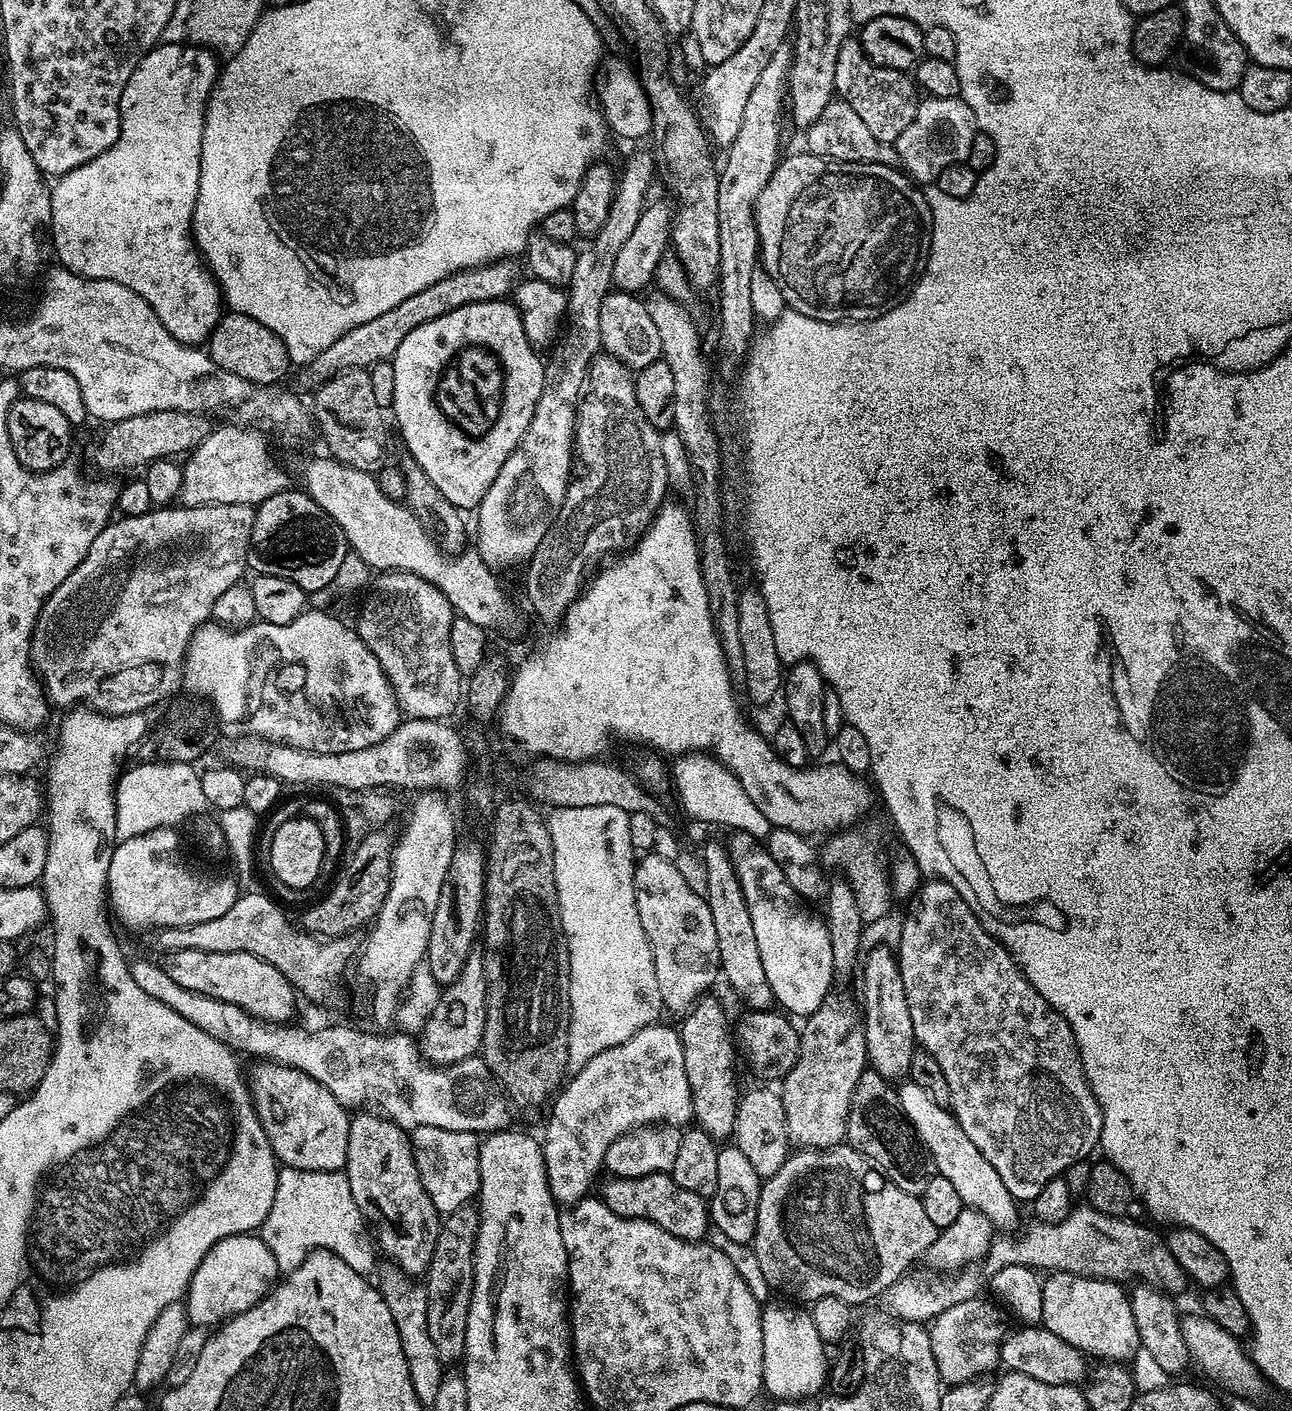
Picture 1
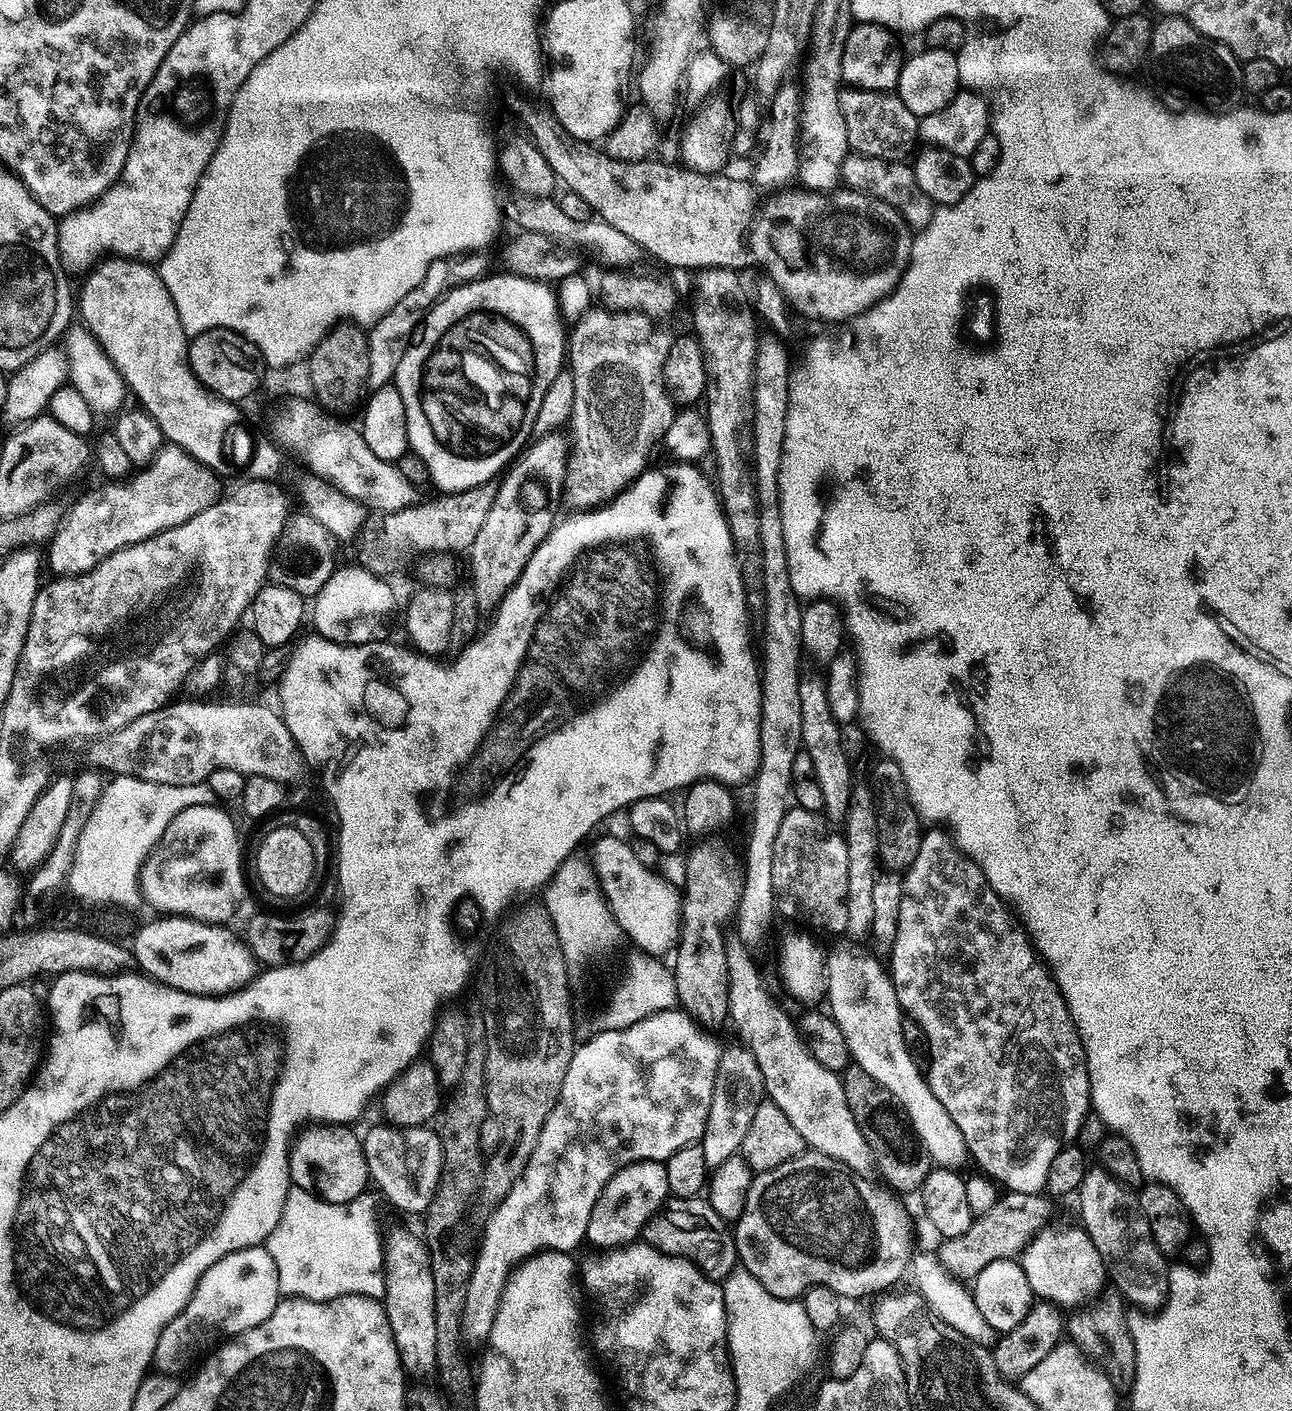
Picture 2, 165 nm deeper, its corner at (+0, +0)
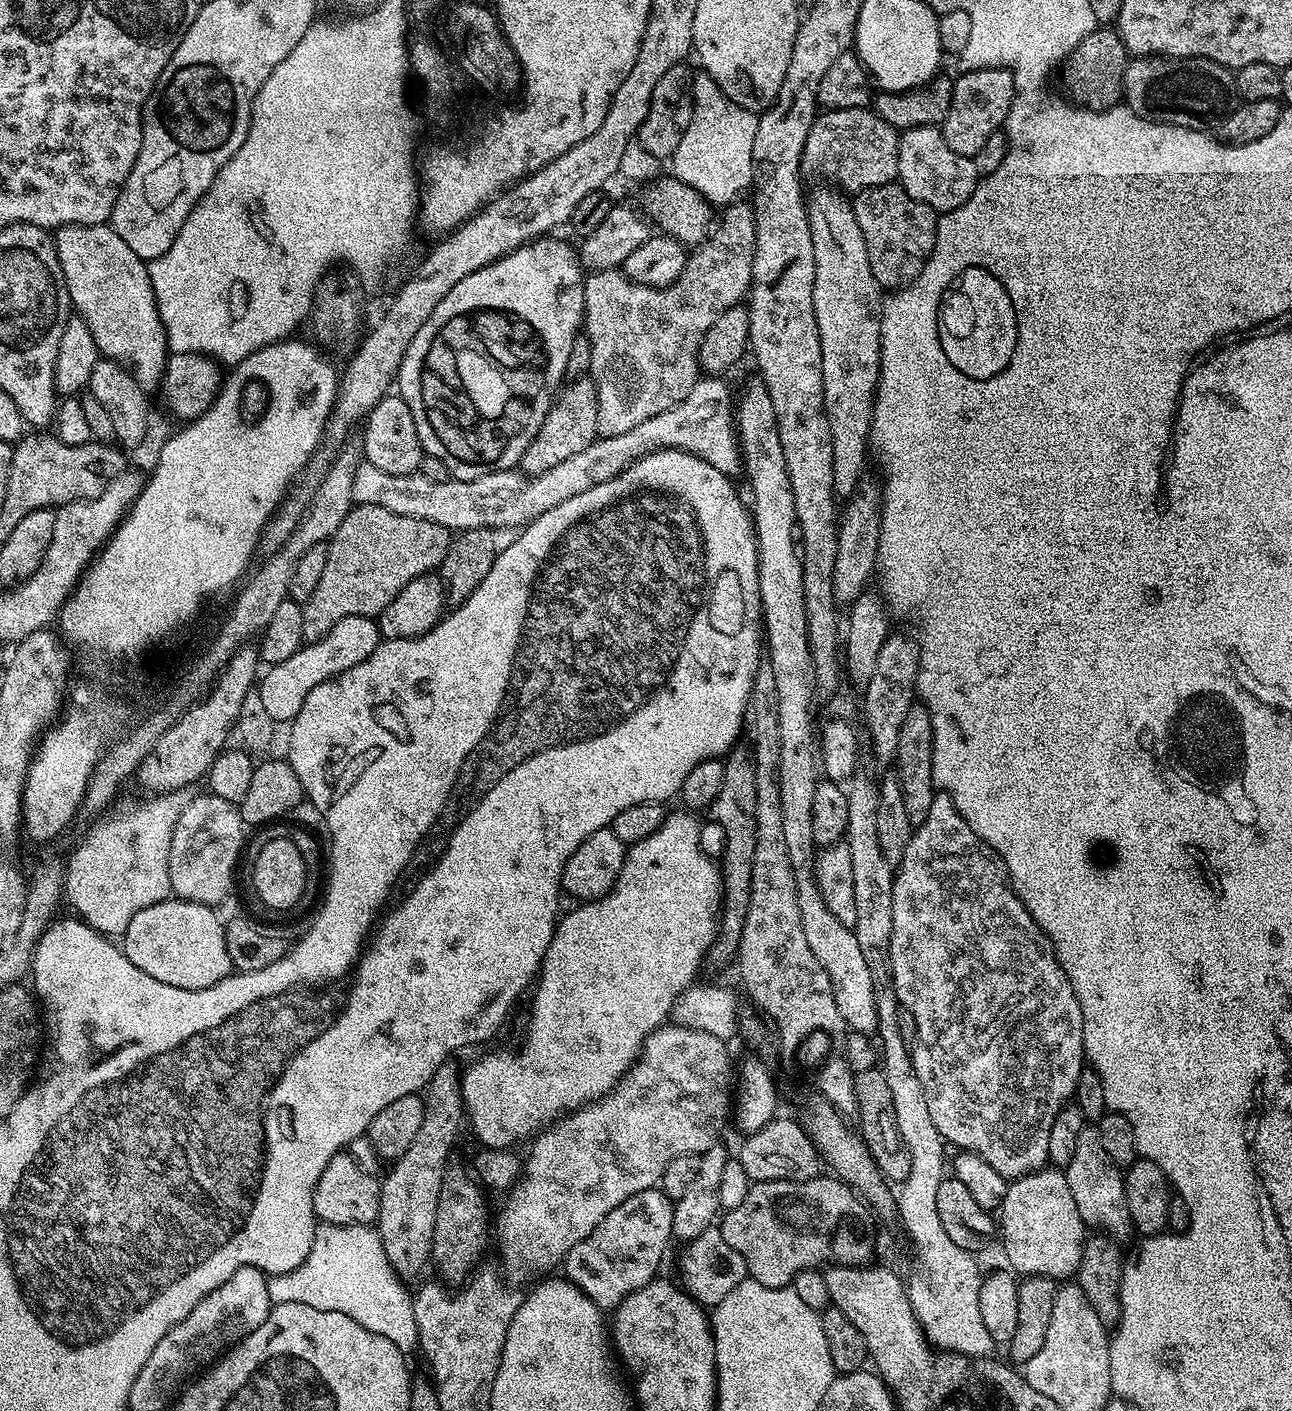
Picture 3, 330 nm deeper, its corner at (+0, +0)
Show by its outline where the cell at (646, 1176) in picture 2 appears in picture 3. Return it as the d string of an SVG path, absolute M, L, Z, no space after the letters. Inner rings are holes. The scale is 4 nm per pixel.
M659 1187L647 1188L622 1202L622 1206L614 1206L594 1230L578 1246L574 1246L565 1256L562 1271L568 1275L567 1283L573 1288L582 1290L586 1298L590 1298L602 1310L614 1310L631 1292L646 1286L657 1279L660 1263L664 1260L664 1251L668 1248L668 1240L673 1239L672 1210L674 1201L661 1192Z

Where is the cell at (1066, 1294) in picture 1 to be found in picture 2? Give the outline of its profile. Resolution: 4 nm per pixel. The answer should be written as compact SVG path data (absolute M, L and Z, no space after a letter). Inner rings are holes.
M1046 1226L1018 1257L1019 1264L1032 1287L1033 1297L1064 1310L1076 1310L1081 1306L1087 1306L1106 1288L1106 1265L1102 1254L1098 1254L1094 1242L1083 1227L1052 1227Z

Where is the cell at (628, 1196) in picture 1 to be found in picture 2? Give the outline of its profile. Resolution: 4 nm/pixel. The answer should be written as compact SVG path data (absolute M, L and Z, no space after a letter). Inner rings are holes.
M704 1198L669 1199L646 1222L642 1240L660 1252L683 1256L717 1282L723 1282L738 1264L736 1238L729 1221L718 1218L718 1214L714 1214L714 1206L710 1206Z

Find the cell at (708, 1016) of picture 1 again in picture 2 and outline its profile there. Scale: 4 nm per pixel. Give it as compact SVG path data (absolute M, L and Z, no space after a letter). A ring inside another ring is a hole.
M700 848L688 856L684 864L684 876L688 881L682 884L684 910L680 925L680 942L674 949L676 964L676 998L679 1007L688 1013L690 1019L704 1030L716 1030L729 1023L728 974L725 947L726 931L722 920L735 913L738 903L738 880L728 876L724 860L708 848Z

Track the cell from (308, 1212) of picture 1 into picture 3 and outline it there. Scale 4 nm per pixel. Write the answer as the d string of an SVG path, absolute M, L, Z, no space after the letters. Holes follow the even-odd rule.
M321 1223L317 1225L310 1254L303 1260L302 1266L286 1275L269 1277L267 1293L273 1305L301 1302L316 1310L345 1314L371 1333L389 1338L400 1352L410 1354L417 1349L419 1340L413 1297L405 1288L405 1283L390 1266L381 1238L373 1227Z

